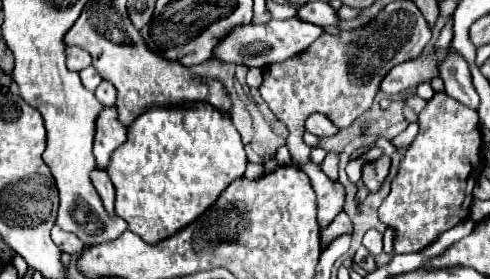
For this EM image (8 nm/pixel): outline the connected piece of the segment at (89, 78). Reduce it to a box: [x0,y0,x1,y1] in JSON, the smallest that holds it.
[80,67,102,91]

